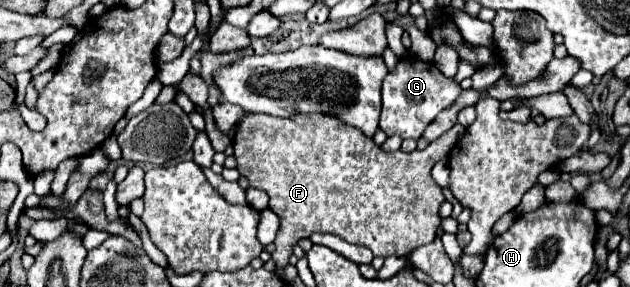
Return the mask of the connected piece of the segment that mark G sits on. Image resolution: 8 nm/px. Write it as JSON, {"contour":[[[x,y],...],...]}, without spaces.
{"contour":[[[398,58],[398,64],[392,72],[386,74],[382,82],[382,112],[380,112],[380,128],[386,136],[398,134],[400,138],[418,140],[424,128],[448,106],[454,104],[458,94],[462,92],[460,84],[452,78],[446,78],[434,62],[424,62],[420,58]]]}

